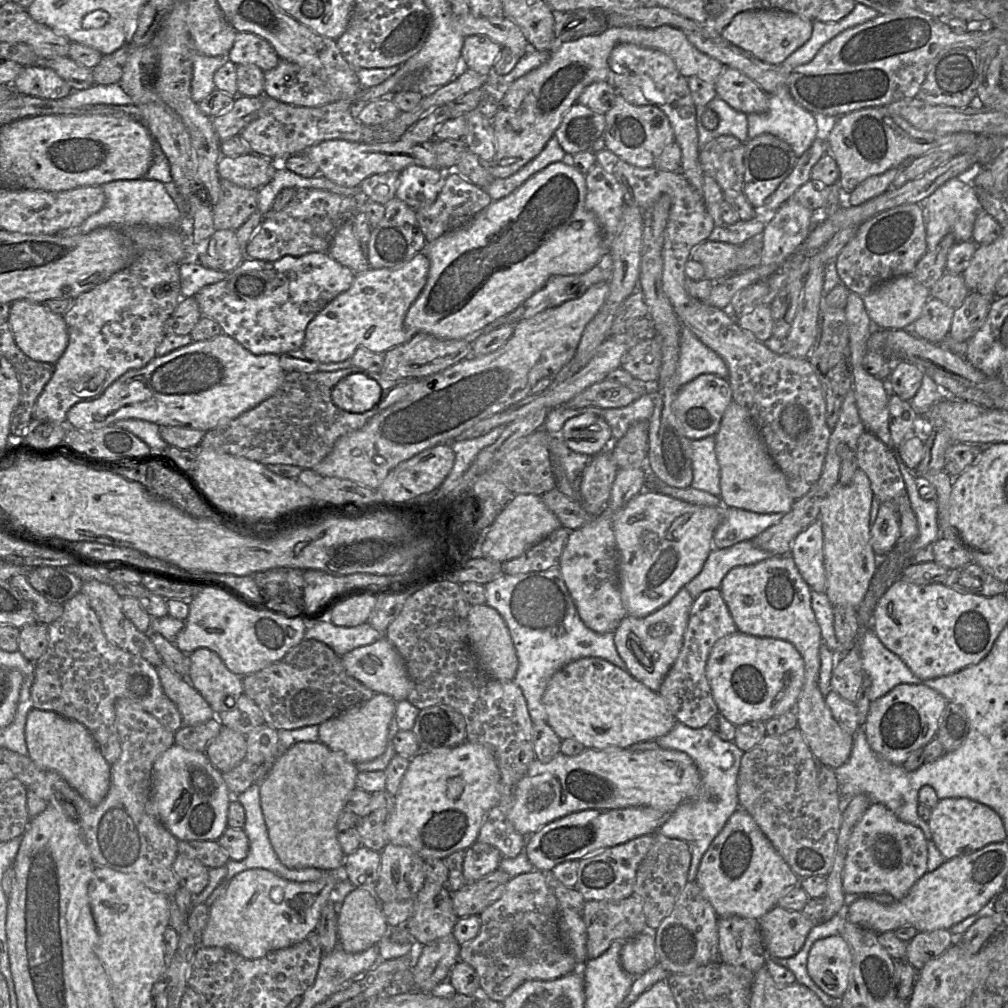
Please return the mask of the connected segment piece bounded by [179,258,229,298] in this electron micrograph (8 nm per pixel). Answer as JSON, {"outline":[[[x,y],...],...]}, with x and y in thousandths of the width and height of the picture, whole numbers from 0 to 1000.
{"outline":[[[192,256],[178,262],[180,294],[193,294],[201,285],[213,282],[225,275],[227,271],[202,265]]]}

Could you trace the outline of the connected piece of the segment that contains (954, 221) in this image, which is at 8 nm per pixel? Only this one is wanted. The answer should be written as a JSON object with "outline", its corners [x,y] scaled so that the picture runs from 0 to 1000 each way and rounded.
{"outline":[[[957,173],[940,179],[914,203],[918,209],[920,248],[927,248],[941,231],[946,233],[948,241],[964,239],[966,221],[975,207],[968,188],[962,183]]]}

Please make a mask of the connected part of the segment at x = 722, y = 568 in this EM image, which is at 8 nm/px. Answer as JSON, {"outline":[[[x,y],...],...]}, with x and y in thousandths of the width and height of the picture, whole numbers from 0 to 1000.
{"outline":[[[745,536],[721,544],[706,545],[695,566],[680,583],[690,594],[703,584],[713,584],[717,573],[727,563],[746,561],[764,553],[767,551],[750,543]]]}

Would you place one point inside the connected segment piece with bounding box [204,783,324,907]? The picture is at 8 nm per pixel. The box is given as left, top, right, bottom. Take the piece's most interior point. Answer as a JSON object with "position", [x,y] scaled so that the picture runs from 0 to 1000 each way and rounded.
{"position":[259,847]}

